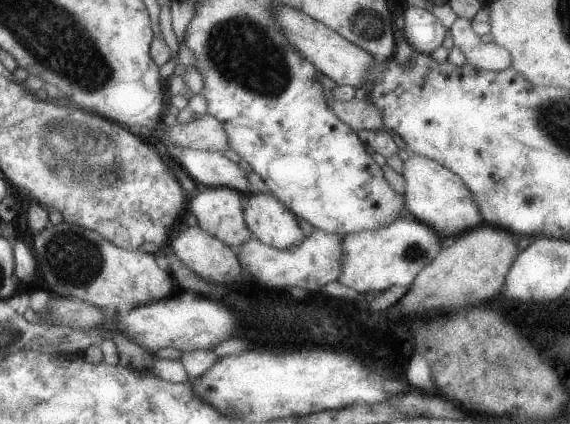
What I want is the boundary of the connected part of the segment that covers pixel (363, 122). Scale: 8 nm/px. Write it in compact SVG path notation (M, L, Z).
M368 98L351 99L349 101L326 100L329 110L349 128L358 130L376 131L383 129L381 112L369 102Z

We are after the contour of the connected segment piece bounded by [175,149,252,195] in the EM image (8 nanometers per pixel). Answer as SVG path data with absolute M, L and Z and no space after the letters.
M185 149L175 162L181 164L189 178L199 182L202 188L226 186L241 195L252 192L246 172L219 151Z

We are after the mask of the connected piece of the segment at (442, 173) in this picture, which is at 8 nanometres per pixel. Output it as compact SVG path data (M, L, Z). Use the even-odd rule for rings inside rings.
M409 154L408 159L400 164L403 166L400 175L404 180L405 207L415 219L429 226L444 242L484 222L469 188L457 174L421 155Z

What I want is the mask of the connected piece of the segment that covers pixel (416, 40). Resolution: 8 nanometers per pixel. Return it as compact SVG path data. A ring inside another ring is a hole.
M404 5L401 14L404 19L403 36L414 51L430 55L442 44L446 29L429 9Z

